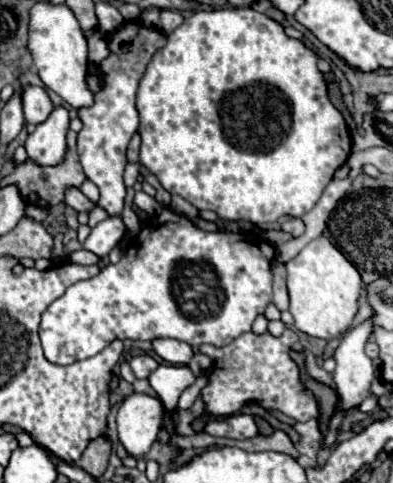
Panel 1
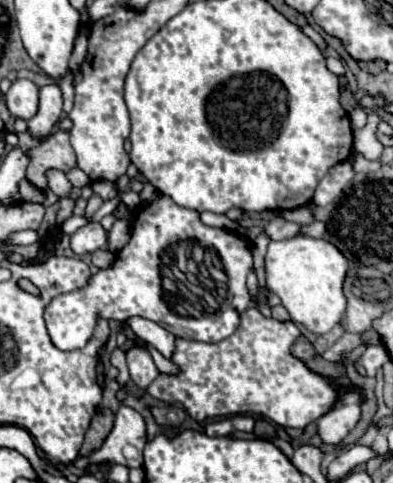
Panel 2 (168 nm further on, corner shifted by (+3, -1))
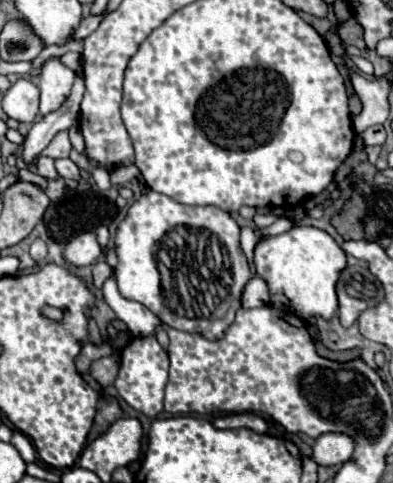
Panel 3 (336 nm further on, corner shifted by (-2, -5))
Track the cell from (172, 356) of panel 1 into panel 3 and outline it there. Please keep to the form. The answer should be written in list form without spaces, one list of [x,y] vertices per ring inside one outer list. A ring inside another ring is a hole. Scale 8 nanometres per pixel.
[[[113,275],[105,281],[103,295],[105,295],[107,305],[129,327],[133,337],[137,337],[137,335],[145,337],[145,335],[153,335],[155,333],[155,327],[159,325],[159,319],[145,305],[139,305],[137,301],[127,301],[125,297],[121,297]]]

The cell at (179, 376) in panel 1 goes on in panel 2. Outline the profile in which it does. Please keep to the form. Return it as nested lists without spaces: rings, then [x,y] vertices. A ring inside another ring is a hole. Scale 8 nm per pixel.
[[[148,347],[148,349],[150,349],[150,355],[152,355],[152,359],[154,359],[160,373],[170,373],[170,375],[178,373],[178,365],[174,365],[170,359],[164,359],[154,347]]]

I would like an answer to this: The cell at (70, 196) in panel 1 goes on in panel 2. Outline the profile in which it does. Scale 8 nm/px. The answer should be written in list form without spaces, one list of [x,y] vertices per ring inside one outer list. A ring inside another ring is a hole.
[[[48,171],[48,187],[58,199],[72,197],[72,191],[74,191],[74,187],[70,185],[70,181],[66,179],[66,175],[62,171],[60,173],[58,171]]]

